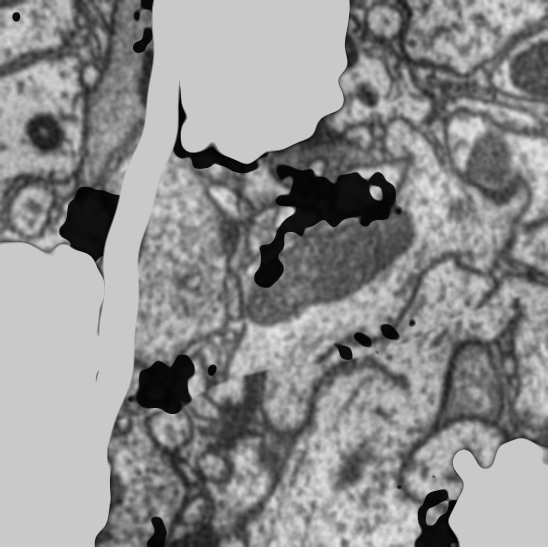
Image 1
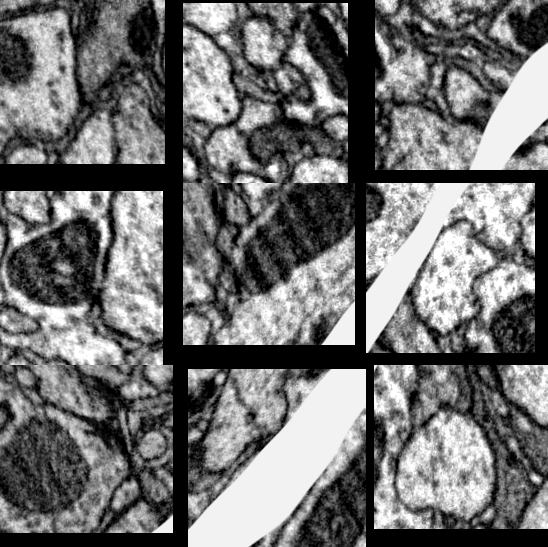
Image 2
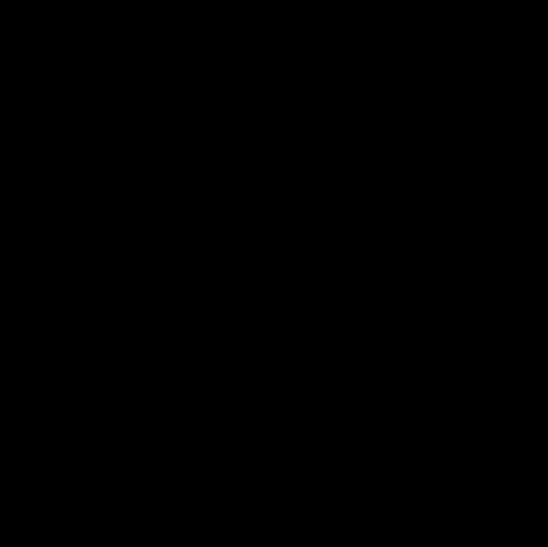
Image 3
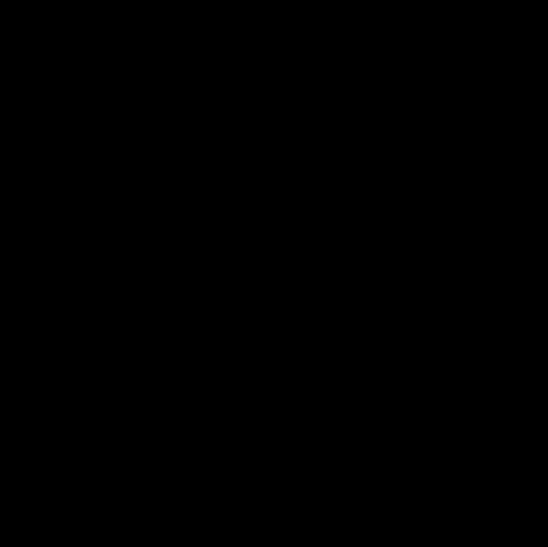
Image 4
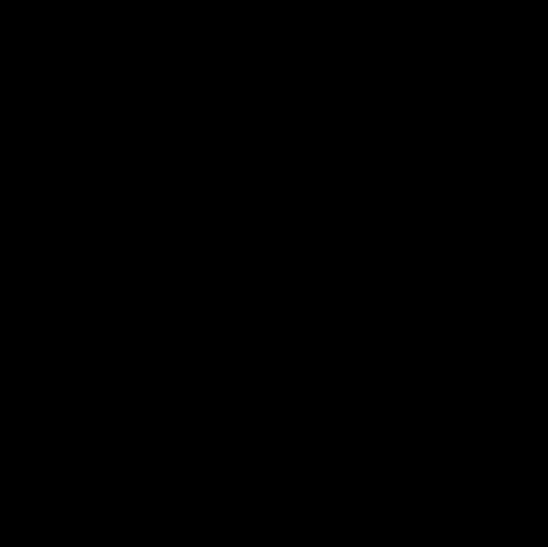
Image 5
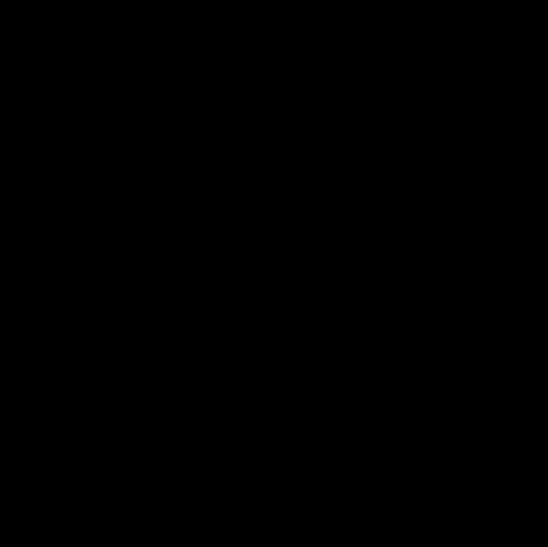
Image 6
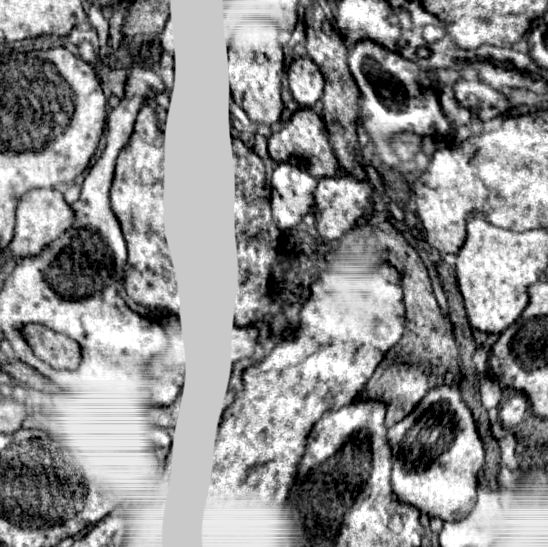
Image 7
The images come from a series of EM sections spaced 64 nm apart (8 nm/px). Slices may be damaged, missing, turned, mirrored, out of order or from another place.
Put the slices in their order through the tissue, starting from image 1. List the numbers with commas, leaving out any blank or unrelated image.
1, 2, 7

